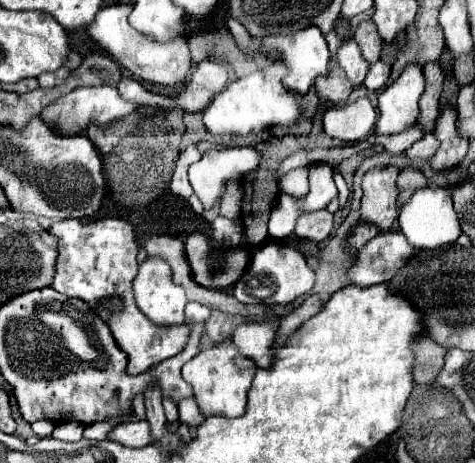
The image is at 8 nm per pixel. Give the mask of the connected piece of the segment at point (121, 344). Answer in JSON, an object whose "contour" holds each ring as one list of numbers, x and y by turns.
{"contour":[[69,217,69,219,61,219,61,221,53,223,49,233,55,235,59,241,59,247,57,247,59,255,57,255,55,277,53,277,51,287,67,297,83,299,85,303,89,303,89,307,95,309,95,315,99,315,109,325,117,347,127,355,127,359,129,359,127,373,129,375,145,373,151,367,155,367,157,363,161,363,163,359,177,355,185,347,185,343,189,339,189,325,183,323,183,325,173,325,173,327,159,327,159,325,151,323,135,305,131,283,137,275,137,243,135,243,133,227,127,221,115,219,115,217,97,219,97,221,81,221,81,219]]}

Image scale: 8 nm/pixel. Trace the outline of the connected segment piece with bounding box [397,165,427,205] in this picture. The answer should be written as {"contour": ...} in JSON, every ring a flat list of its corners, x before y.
{"contour":[[409,165,407,169,403,169,403,171,399,173,397,185,399,185,399,199,397,199,397,205,403,205,405,199,409,199,409,197,413,195,415,189,427,185,427,179,425,179,425,175,423,175,415,165]]}

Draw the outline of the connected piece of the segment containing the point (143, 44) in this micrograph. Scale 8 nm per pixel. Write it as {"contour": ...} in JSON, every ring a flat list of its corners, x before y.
{"contour":[[111,5,103,7,97,13,97,19,87,27,87,33,93,41,97,41,111,57,125,67,131,75,157,85,181,85,191,69,191,55,187,47,187,37,173,37,169,41,155,41,151,35,143,35,129,23,129,5]]}

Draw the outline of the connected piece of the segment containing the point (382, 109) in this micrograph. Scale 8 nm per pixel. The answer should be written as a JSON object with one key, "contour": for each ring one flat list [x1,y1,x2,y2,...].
{"contour":[[409,63,403,73,379,95,379,119,375,133,393,135,411,127,419,115,417,103,423,95,423,87,425,79,421,65]]}

